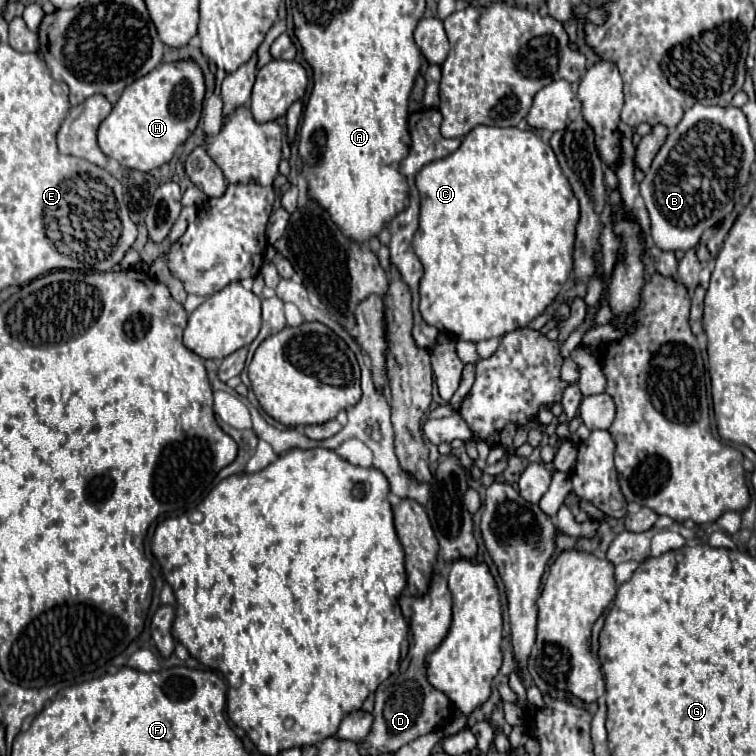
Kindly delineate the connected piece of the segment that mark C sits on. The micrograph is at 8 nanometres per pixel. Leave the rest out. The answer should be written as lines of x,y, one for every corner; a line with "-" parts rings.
476,126
462,138
462,144
456,152
452,152
450,156
442,160
434,160
420,170
420,174
416,176
416,188
420,192
420,228
414,234
412,248
424,266
424,276
420,280
420,312
422,312
422,318
430,326
436,326
440,332
448,332
456,336
458,340
480,342
480,340
488,340
492,336
504,336
506,332
528,326
538,314
542,314
558,298
562,284
568,280
574,266
574,260
572,260
574,240
576,240
574,230
576,230
580,212
578,212
578,200
572,194
572,188
566,176
562,174
550,144
542,142
532,130

